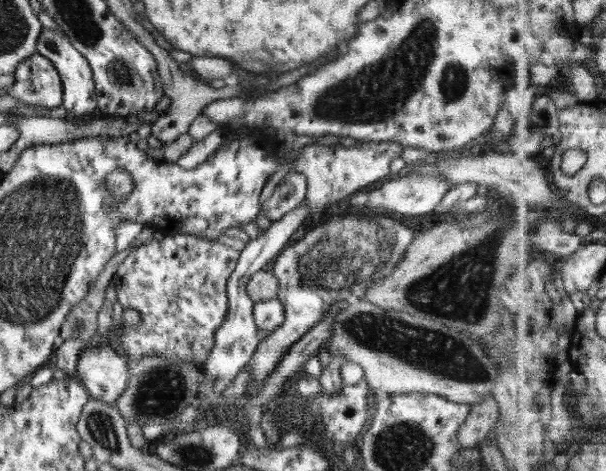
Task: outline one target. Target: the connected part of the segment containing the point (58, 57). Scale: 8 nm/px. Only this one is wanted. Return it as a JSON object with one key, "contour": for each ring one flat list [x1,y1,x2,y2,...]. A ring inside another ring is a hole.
{"contour":[[42,28,39,38,37,38,36,52,43,57,47,57,55,66,62,81,63,105,69,116,85,117,90,116,97,108,95,100,96,86,93,81,93,73,89,62,82,53,79,53,69,38,59,29]]}

